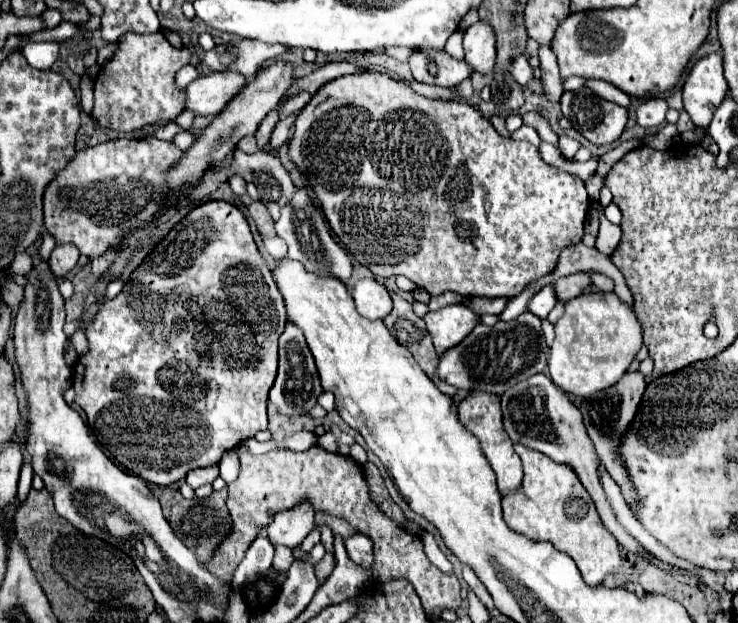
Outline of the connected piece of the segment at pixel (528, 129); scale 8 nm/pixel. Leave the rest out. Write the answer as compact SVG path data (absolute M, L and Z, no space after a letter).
M522 126L520 130L516 130L516 132L512 134L512 138L514 138L514 140L528 140L528 142L532 142L536 148L540 148L540 144L542 144L542 138L538 136L538 132L536 132L532 126Z

